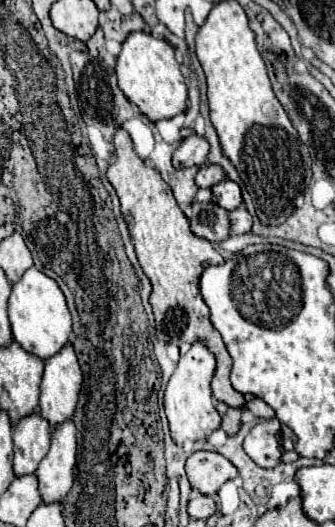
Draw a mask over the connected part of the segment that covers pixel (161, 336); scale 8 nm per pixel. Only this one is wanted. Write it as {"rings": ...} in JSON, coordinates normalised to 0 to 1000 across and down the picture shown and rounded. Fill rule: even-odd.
{"rings":[[[352,243],[340,258],[346,277],[346,307],[328,311],[316,338],[340,353],[352,376],[358,376],[358,398],[376,417],[412,501],[424,516],[442,524],[454,539],[448,554],[448,581],[460,592],[460,615],[466,615],[466,641],[484,649],[513,653],[549,653],[549,649],[603,649],[645,679],[645,706],[633,721],[633,748],[645,759],[681,767],[687,774],[728,774],[746,778],[770,793],[818,793],[812,774],[794,763],[776,759],[734,759],[716,744],[704,744],[681,721],[693,679],[657,641],[657,634],[633,622],[621,607],[621,581],[609,577],[597,550],[591,550],[591,528],[615,505],[663,501],[669,490],[639,474],[639,467],[609,455],[585,452],[567,440],[561,414],[531,395],[513,361],[501,349],[478,338],[472,323],[442,315],[430,304],[418,304],[394,281],[394,266],[376,247]]]}

